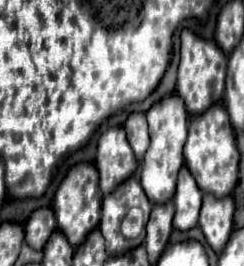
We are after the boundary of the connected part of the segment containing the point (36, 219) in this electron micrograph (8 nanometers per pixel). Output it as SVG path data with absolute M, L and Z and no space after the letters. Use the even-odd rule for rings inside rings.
M40 207L36 211L32 211L32 215L28 217L24 231L26 231L26 243L32 249L42 249L46 239L50 237L50 233L56 229L56 219L54 219L54 211L50 207Z

